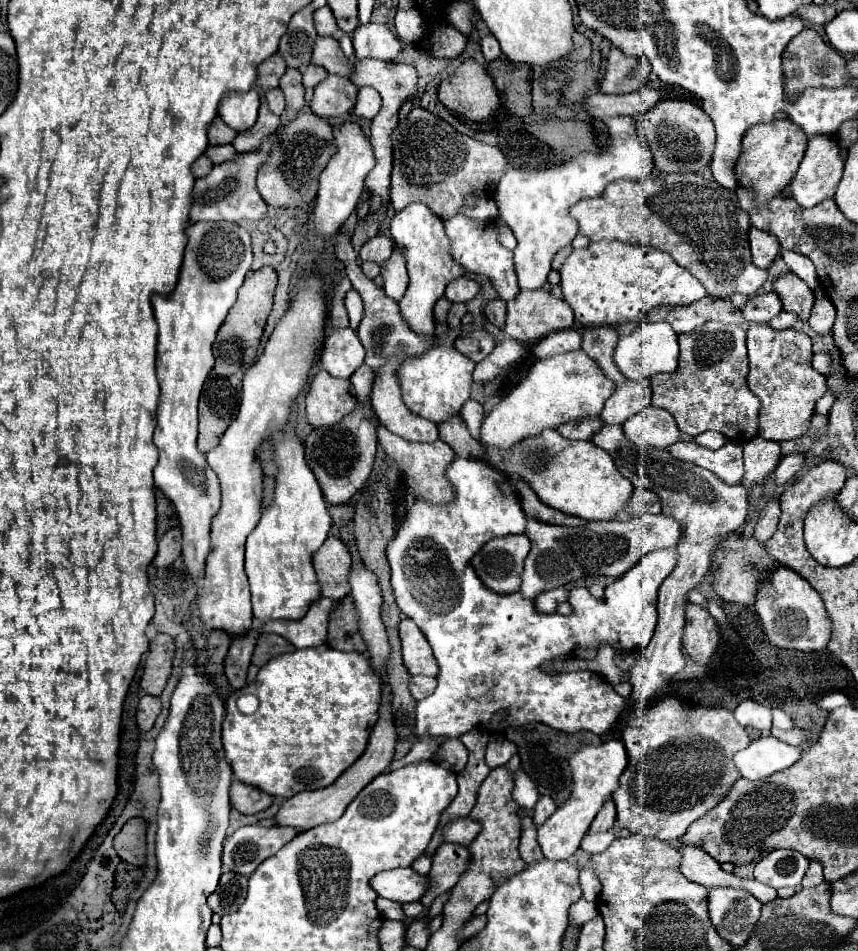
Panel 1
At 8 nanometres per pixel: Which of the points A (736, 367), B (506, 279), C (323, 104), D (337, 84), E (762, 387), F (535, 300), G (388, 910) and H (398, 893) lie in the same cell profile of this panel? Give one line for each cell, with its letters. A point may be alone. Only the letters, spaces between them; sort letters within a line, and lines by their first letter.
A
B
C D
E
F
G
H

